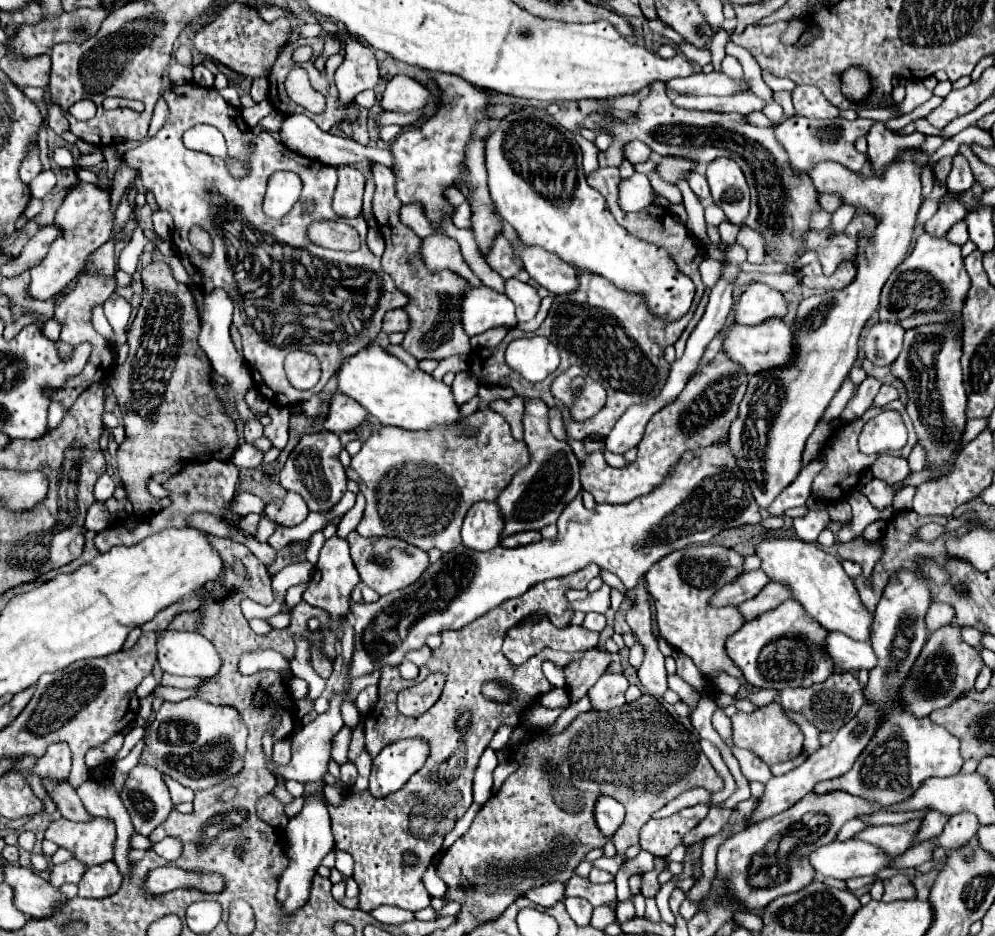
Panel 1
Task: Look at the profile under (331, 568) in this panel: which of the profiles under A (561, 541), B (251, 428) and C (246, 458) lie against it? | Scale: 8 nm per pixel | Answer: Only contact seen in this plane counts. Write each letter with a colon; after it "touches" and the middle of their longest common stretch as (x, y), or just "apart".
A: touches (350, 607)
B: apart
C: apart

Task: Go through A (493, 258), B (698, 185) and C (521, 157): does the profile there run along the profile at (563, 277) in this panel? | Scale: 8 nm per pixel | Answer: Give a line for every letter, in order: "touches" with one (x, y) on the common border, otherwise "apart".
A: touches (520, 261)
B: apart
C: touches (550, 251)

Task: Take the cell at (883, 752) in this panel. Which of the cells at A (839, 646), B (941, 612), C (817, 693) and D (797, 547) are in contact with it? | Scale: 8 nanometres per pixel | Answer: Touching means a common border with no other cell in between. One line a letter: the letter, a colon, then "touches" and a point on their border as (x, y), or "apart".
A: touches (874, 654)
B: touches (924, 619)
C: touches (862, 693)
D: touches (870, 627)

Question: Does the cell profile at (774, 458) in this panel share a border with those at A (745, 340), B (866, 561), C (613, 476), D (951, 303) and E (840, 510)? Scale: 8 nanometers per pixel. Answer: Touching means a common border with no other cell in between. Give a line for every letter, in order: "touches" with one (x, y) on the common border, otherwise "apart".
A: touches (784, 365)
B: apart
C: touches (737, 409)
D: touches (885, 282)
E: apart

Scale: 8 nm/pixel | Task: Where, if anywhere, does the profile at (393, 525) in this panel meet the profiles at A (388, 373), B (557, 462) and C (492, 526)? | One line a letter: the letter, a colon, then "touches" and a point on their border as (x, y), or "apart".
A: touches (421, 430)
B: touches (519, 470)
C: touches (467, 512)

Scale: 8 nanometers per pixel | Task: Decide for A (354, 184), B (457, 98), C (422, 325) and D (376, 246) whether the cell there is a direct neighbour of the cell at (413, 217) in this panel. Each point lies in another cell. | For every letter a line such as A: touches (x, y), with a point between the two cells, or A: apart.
A: apart
B: touches (423, 213)
C: touches (407, 225)
D: apart

